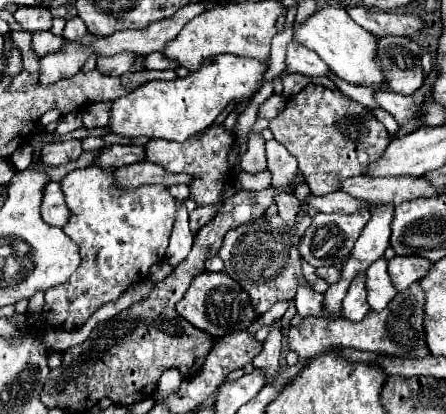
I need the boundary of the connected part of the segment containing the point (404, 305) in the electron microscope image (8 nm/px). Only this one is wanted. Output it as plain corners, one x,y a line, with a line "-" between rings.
414,281
408,289
400,291
386,309
382,311
368,311
368,315
358,321
358,325
342,319
316,319
306,317
302,325
292,327
288,333
290,349
296,351
300,357
316,357
318,353
336,351
342,347
354,347
360,351
372,351
382,355
394,355
402,359
422,359
430,357
430,349
426,345
426,331
424,331
424,289
420,281

